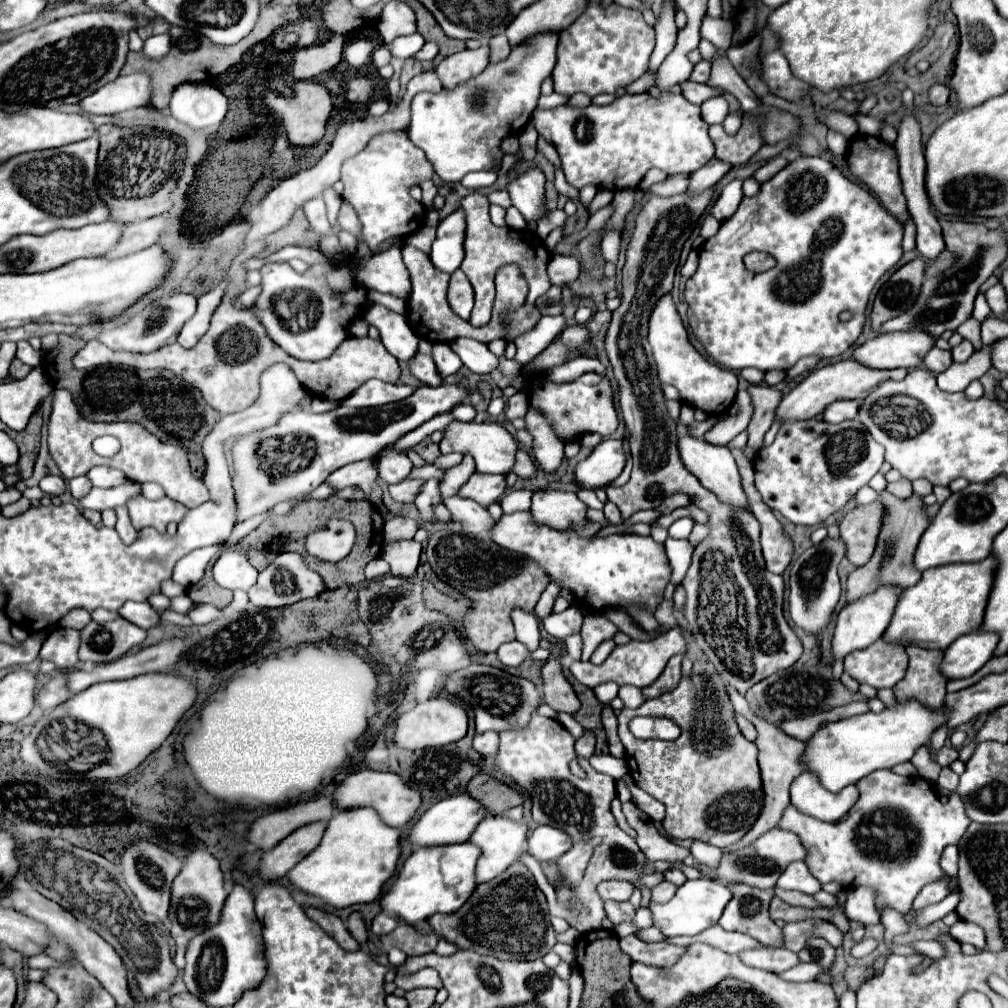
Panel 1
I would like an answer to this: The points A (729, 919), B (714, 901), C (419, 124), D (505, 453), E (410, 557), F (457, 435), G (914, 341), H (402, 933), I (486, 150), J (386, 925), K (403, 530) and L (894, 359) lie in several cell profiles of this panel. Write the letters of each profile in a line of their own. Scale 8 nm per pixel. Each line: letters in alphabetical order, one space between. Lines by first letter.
A
B
C I
D F
E
G L
H
J
K

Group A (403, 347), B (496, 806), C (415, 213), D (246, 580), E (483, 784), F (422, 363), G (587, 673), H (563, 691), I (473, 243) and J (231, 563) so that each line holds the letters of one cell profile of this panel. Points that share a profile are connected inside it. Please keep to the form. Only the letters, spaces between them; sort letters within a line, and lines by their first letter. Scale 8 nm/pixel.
A
B E
C
D J
F
G
H
I

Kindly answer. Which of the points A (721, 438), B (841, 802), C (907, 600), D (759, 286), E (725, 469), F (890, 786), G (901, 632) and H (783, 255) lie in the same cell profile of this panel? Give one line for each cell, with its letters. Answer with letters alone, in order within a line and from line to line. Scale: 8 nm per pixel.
A
B
C G
D H
E
F

